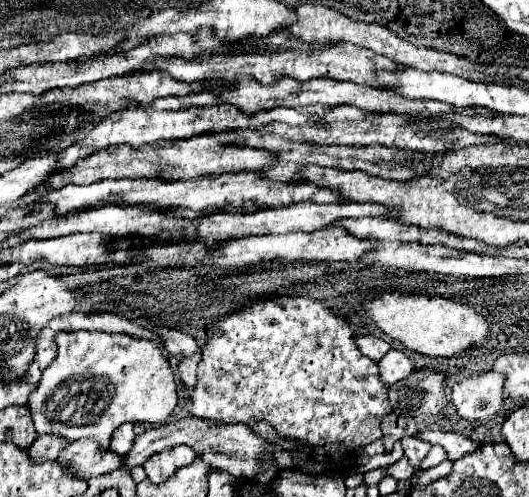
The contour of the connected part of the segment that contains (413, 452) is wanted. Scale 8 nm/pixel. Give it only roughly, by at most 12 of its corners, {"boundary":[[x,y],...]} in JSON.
{"boundary":[[404,437],[402,447],[414,469],[428,453],[430,443]]}

